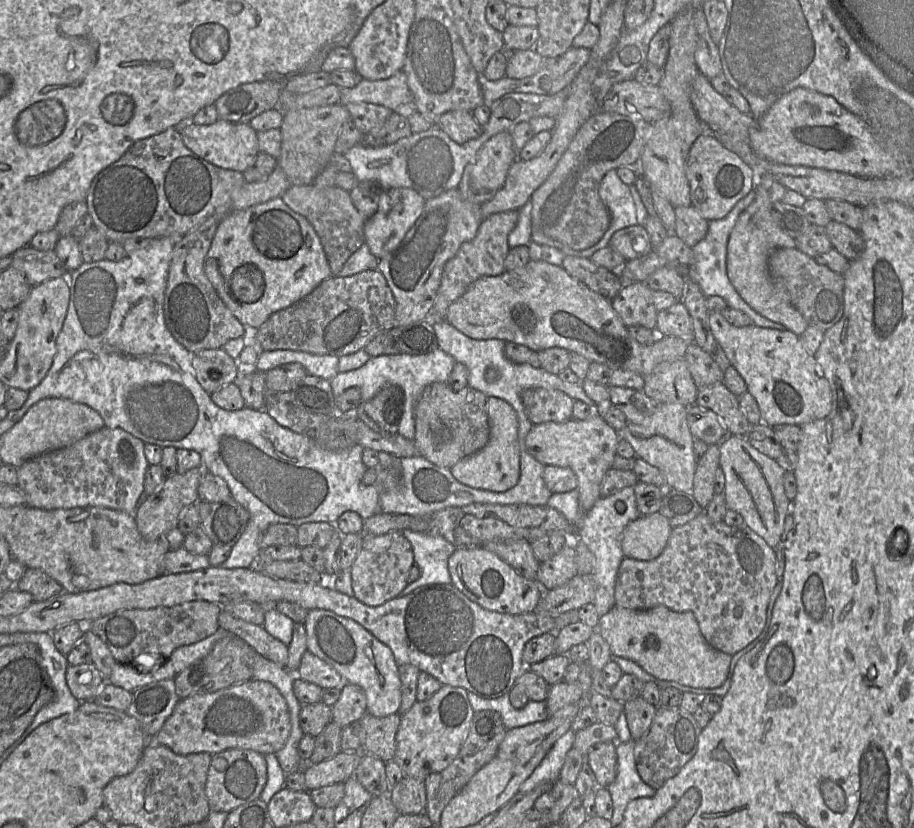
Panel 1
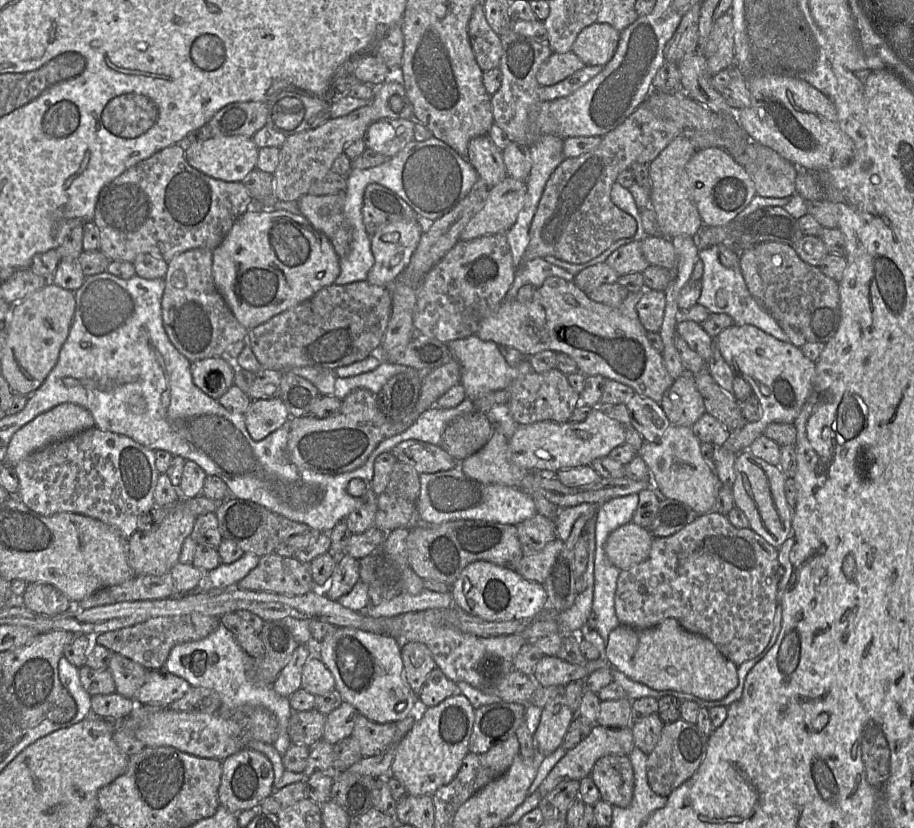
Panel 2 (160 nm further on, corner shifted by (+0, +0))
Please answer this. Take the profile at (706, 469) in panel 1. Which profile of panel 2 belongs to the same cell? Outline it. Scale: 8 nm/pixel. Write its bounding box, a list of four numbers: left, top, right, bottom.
[714,324,815,453]

